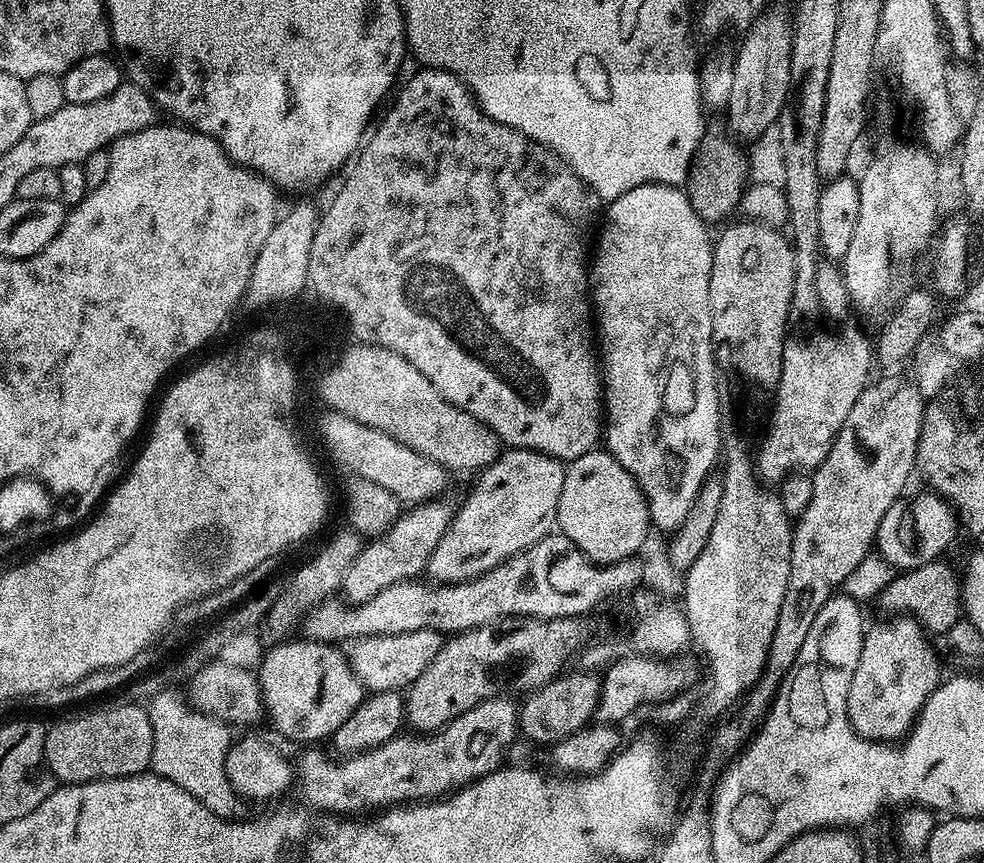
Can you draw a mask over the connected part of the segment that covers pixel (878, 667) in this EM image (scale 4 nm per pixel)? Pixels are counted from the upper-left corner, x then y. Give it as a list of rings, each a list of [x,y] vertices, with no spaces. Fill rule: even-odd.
[[[900,614],[885,620],[888,620],[885,624],[876,624],[873,628],[871,625],[865,631],[862,658],[854,668],[854,678],[848,691],[848,717],[856,735],[867,740],[896,742],[912,731],[922,706],[942,682],[942,675],[940,676],[940,660],[928,641],[931,639],[911,616]]]

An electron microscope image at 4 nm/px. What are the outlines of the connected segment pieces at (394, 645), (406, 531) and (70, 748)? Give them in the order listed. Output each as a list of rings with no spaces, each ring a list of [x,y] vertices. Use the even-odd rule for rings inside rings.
[[[429,628],[406,634],[365,636],[351,645],[352,652],[347,653],[348,664],[369,693],[400,692],[407,690],[416,681],[418,674],[422,674],[422,670],[434,662],[434,654],[438,654],[444,641],[445,637],[441,633]]]
[[[437,498],[409,507],[401,511],[383,536],[369,539],[361,547],[358,558],[354,558],[350,570],[346,570],[342,585],[343,599],[350,604],[361,604],[374,598],[374,594],[386,590],[386,586],[419,577],[419,572],[423,573],[427,569],[430,554],[434,554],[434,546],[442,542],[442,534],[446,534],[452,521],[454,508],[446,501],[447,499]]]
[[[112,704],[97,712],[80,712],[65,720],[56,720],[47,725],[44,734],[44,760],[48,769],[61,785],[89,784],[95,780],[121,780],[127,776],[147,773],[152,767],[154,730],[150,726],[147,707],[136,704]]]

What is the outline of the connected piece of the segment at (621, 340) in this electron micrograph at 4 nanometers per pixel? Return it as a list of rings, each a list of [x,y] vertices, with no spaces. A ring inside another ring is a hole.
[[[643,184],[642,186],[634,186],[634,190],[626,190],[626,194],[622,194],[622,198],[611,201],[607,205],[606,211],[602,216],[602,225],[598,230],[598,239],[594,244],[594,255],[590,260],[590,271],[588,273],[588,282],[590,285],[590,296],[594,301],[594,324],[598,329],[598,360],[602,365],[602,408],[606,413],[606,440],[608,436],[608,444],[606,444],[607,451],[612,453],[612,457],[618,462],[622,462],[622,466],[627,472],[635,478],[638,486],[642,490],[642,494],[648,503],[648,519],[653,529],[661,528],[666,534],[672,534],[682,526],[683,519],[689,513],[690,508],[694,504],[695,496],[699,492],[699,488],[703,485],[710,473],[713,471],[715,464],[718,464],[718,457],[721,455],[721,436],[719,434],[719,400],[721,395],[721,385],[716,380],[718,377],[718,369],[716,365],[716,358],[713,352],[712,342],[712,315],[710,314],[710,270],[712,269],[712,249],[714,247],[713,237],[710,235],[709,225],[704,223],[702,218],[698,218],[698,214],[694,214],[694,206],[690,206],[688,201],[687,191],[683,187],[674,184]]]

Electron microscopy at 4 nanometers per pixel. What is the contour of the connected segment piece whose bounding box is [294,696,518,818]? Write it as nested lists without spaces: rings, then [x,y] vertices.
[[[495,696],[466,710],[466,714],[454,718],[438,732],[401,734],[395,736],[390,742],[374,750],[366,750],[357,756],[333,758],[327,751],[324,753],[320,749],[323,747],[309,747],[312,749],[302,753],[300,761],[295,761],[295,787],[300,787],[300,792],[304,795],[303,803],[307,807],[329,814],[347,814],[352,818],[393,806],[443,798],[455,789],[462,788],[466,784],[473,784],[475,780],[481,780],[486,774],[496,771],[505,763],[504,755],[508,752],[508,743],[518,736],[518,704],[514,701],[515,699],[507,696]]]

